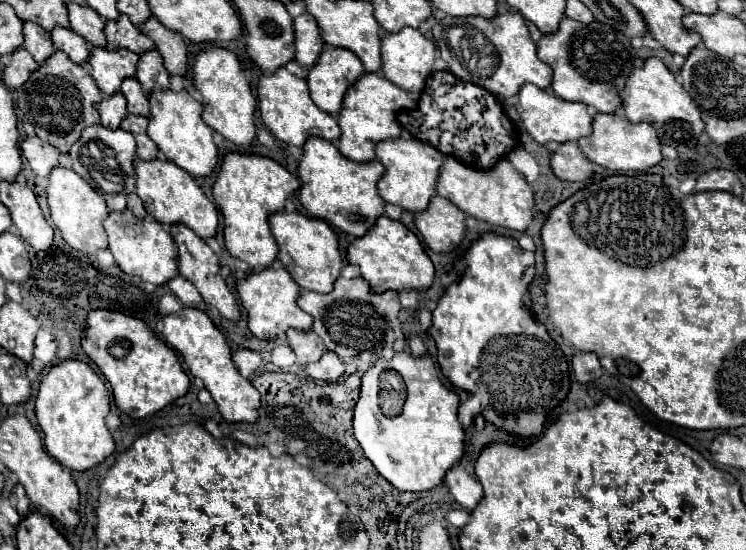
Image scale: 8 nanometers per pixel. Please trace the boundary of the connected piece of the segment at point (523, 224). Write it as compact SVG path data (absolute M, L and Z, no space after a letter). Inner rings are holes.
M445 156L443 172L439 172L439 184L435 184L435 190L439 196L451 200L465 214L471 214L477 220L507 226L513 230L525 230L535 212L531 186L505 158L501 158L489 170L477 170L477 168L465 166L453 156Z

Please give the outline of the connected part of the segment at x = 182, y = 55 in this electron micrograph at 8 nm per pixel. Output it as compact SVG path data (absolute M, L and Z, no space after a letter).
M155 16L139 24L139 30L155 42L155 50L163 56L163 62L169 74L185 74L187 46L183 42L183 36L165 28Z

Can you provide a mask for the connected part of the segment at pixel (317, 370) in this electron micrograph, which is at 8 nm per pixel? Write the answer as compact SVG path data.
M325 352L319 362L307 364L307 366L305 366L305 372L307 372L313 380L335 382L335 380L341 380L341 376L343 376L343 372L345 372L345 366L343 366L343 362L339 360L337 354Z

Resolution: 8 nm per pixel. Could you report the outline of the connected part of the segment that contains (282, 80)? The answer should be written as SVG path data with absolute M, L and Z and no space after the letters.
M279 68L273 74L265 74L259 78L257 84L257 102L259 102L259 112L265 122L265 126L271 130L271 134L285 142L287 146L297 146L301 148L309 136L319 136L325 140L337 140L339 138L339 126L335 118L321 108L315 106L315 102L309 98L307 82L305 78L297 78L295 74L287 72L285 68Z

